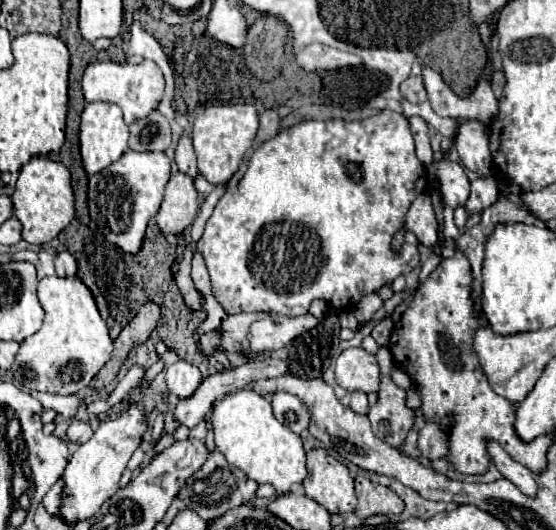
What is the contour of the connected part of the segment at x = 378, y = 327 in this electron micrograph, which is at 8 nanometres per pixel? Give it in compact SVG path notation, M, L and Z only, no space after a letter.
M385 316L383 320L379 320L379 322L373 326L371 336L375 338L375 342L377 342L379 346L387 346L387 342L389 342L389 334L391 334L391 328L393 328L393 320L391 320L391 316Z

